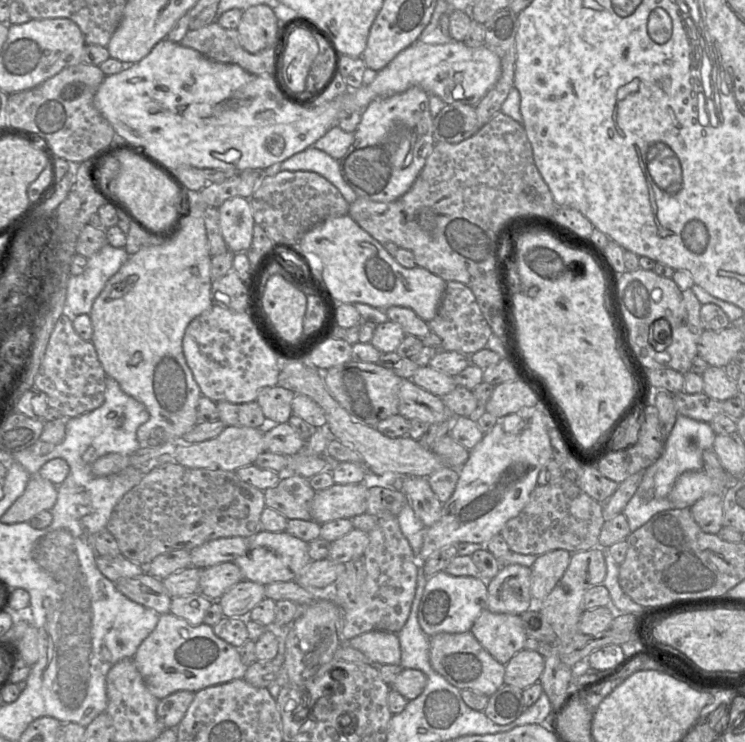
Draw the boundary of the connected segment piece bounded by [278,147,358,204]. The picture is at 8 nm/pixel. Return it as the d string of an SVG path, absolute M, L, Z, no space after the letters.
M308 147L284 160L278 165L278 169L316 172L330 181L349 204L358 197L344 181L339 168L339 160L314 147Z

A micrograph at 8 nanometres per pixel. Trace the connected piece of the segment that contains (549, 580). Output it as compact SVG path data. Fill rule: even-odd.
M563 549L538 555L531 567L531 595L535 604L542 602L560 581L569 566L571 555Z

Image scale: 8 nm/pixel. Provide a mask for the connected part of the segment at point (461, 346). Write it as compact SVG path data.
M456 281L447 282L438 312L428 322L428 327L430 332L441 338L442 350L456 351L464 355L472 355L486 348L487 341L493 334L472 290L466 284Z

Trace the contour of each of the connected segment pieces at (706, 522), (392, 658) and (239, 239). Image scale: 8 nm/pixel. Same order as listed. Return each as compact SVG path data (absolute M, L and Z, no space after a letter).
M706 495L697 500L690 511L696 523L706 533L717 534L723 527L723 495Z
M372 630L349 640L348 645L364 653L374 665L398 665L401 650L397 633Z
M235 196L218 208L220 230L228 249L233 253L246 253L252 244L254 218L250 200Z

